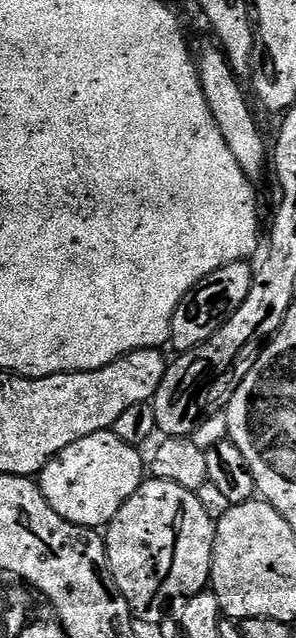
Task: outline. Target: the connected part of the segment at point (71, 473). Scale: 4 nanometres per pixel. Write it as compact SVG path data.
M108 429L87 439L63 447L42 467L39 474L41 493L51 503L53 510L63 519L88 529L100 530L119 515L121 508L135 495L142 481L147 477L147 461L141 458L142 450L135 445L123 443L119 435Z

